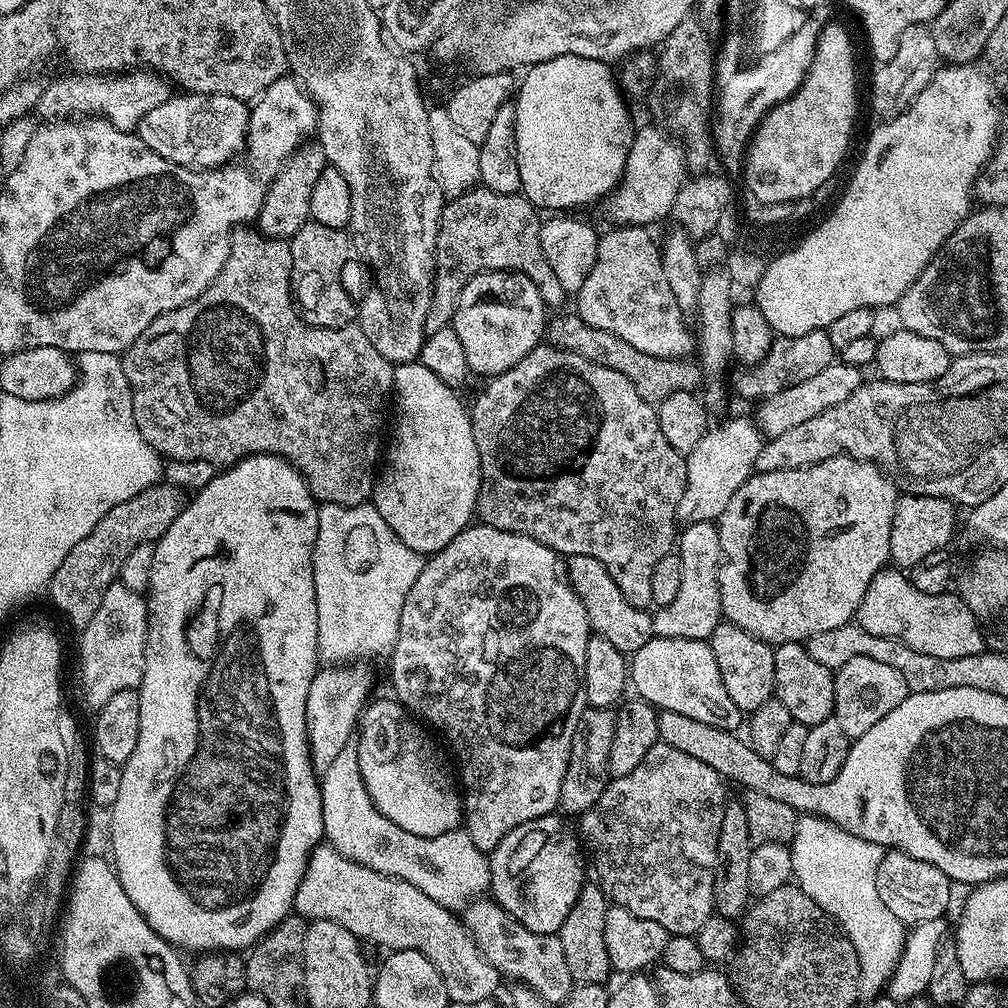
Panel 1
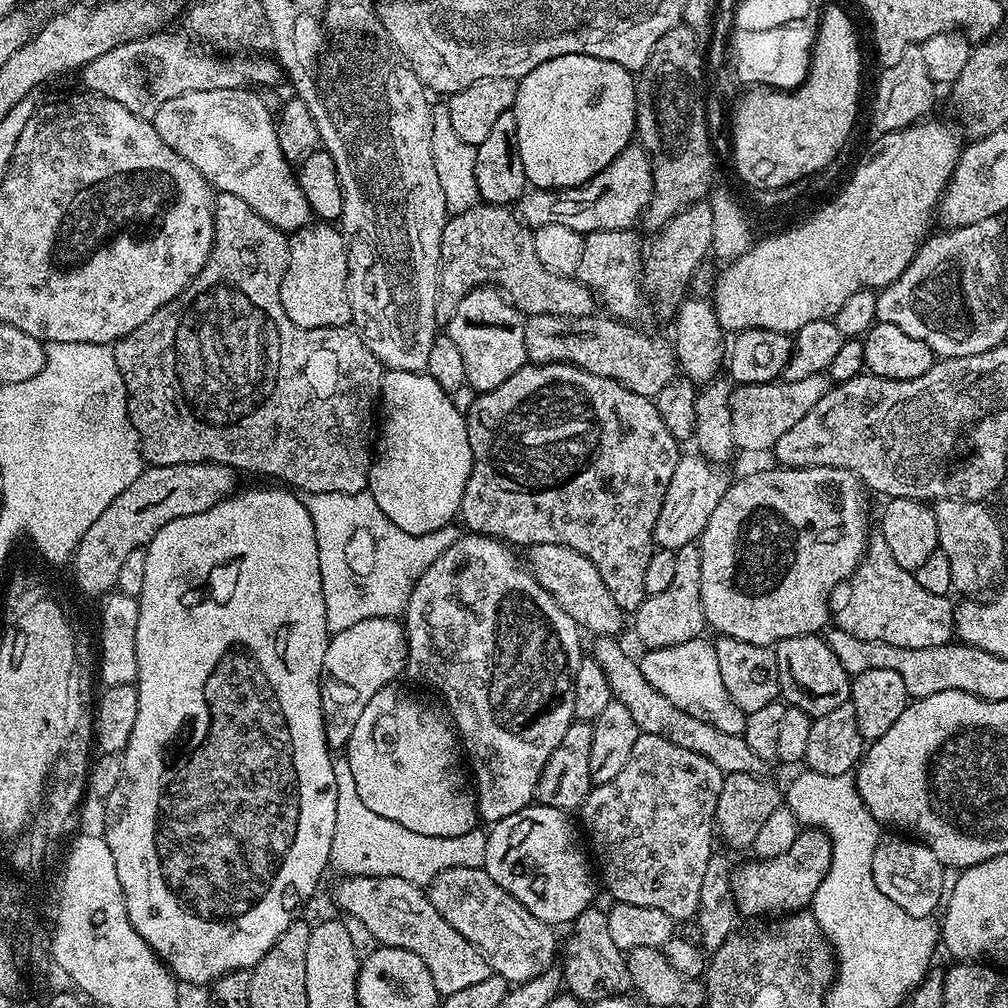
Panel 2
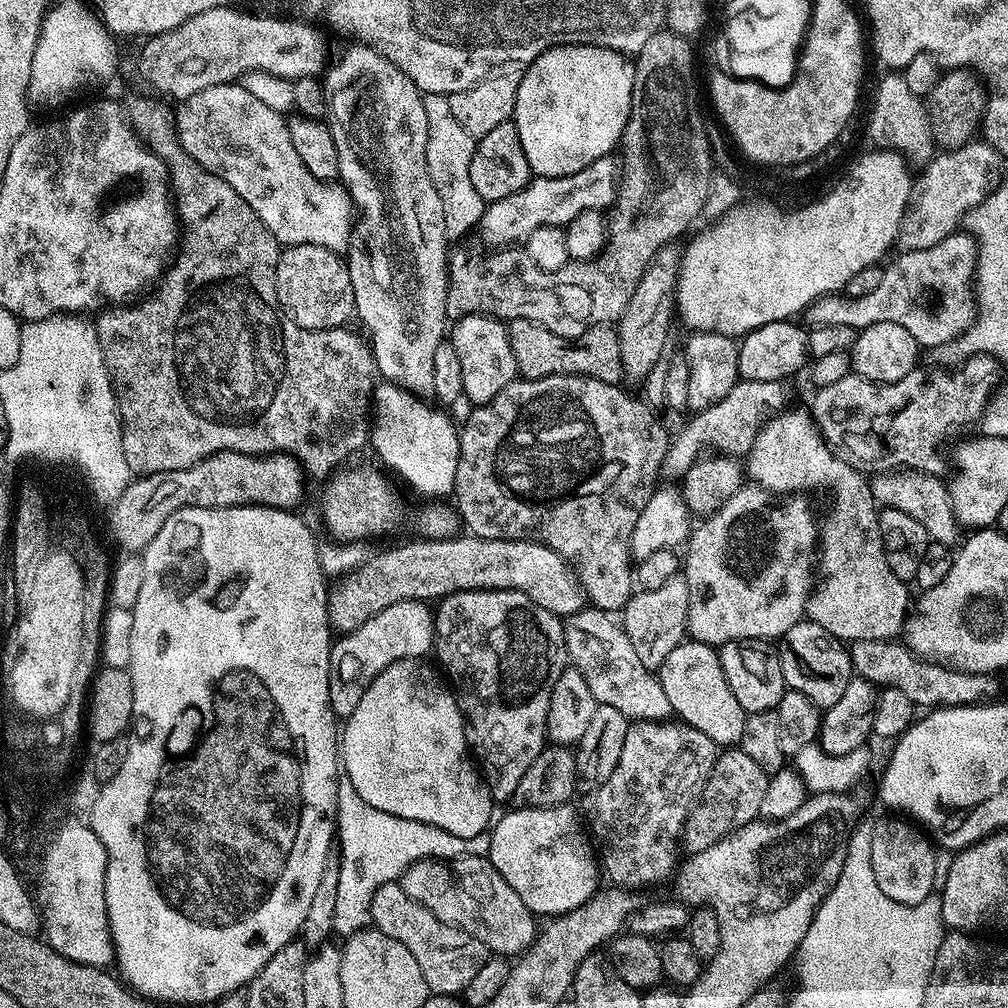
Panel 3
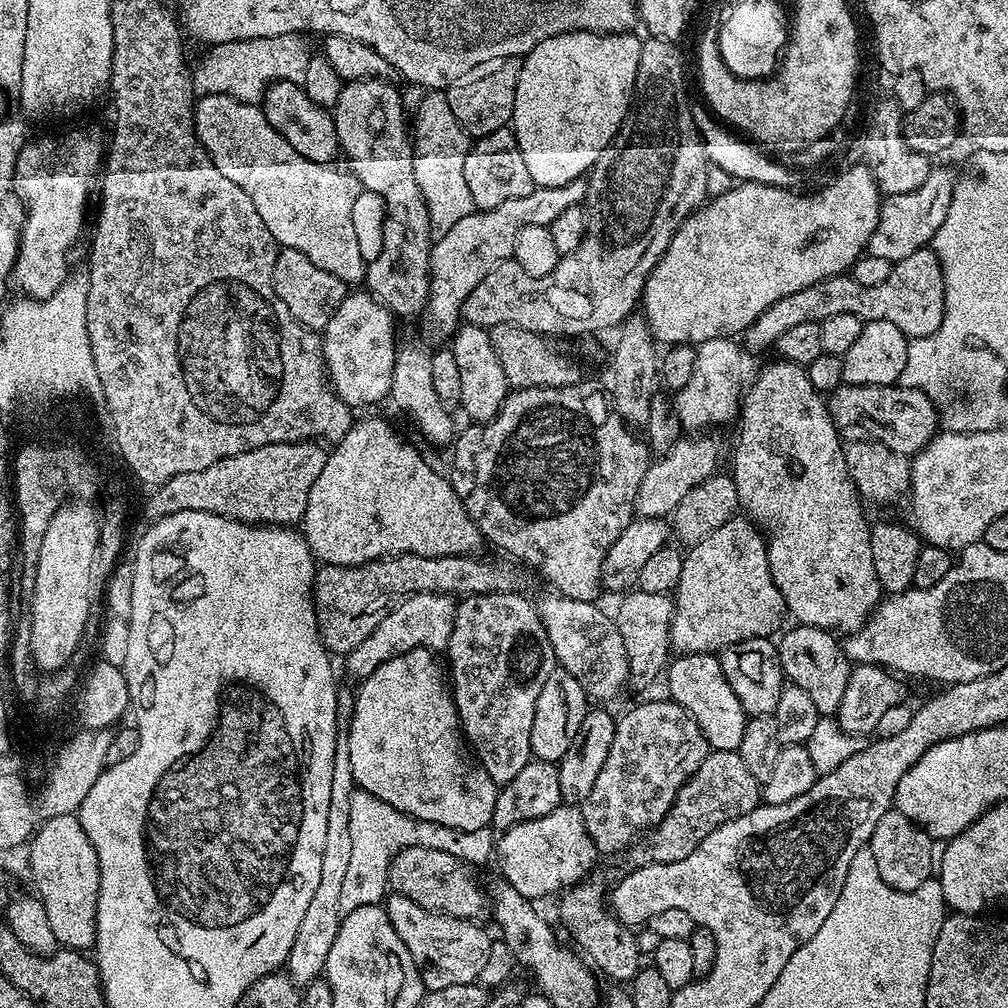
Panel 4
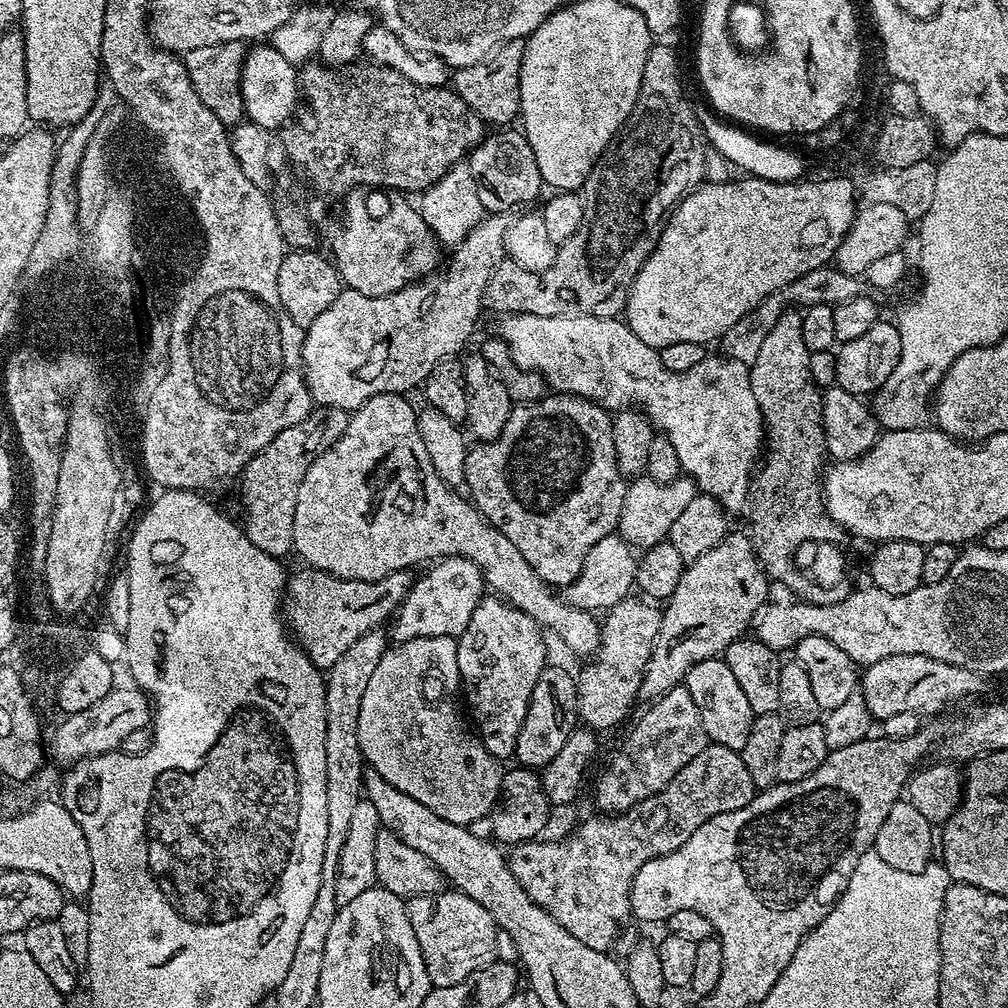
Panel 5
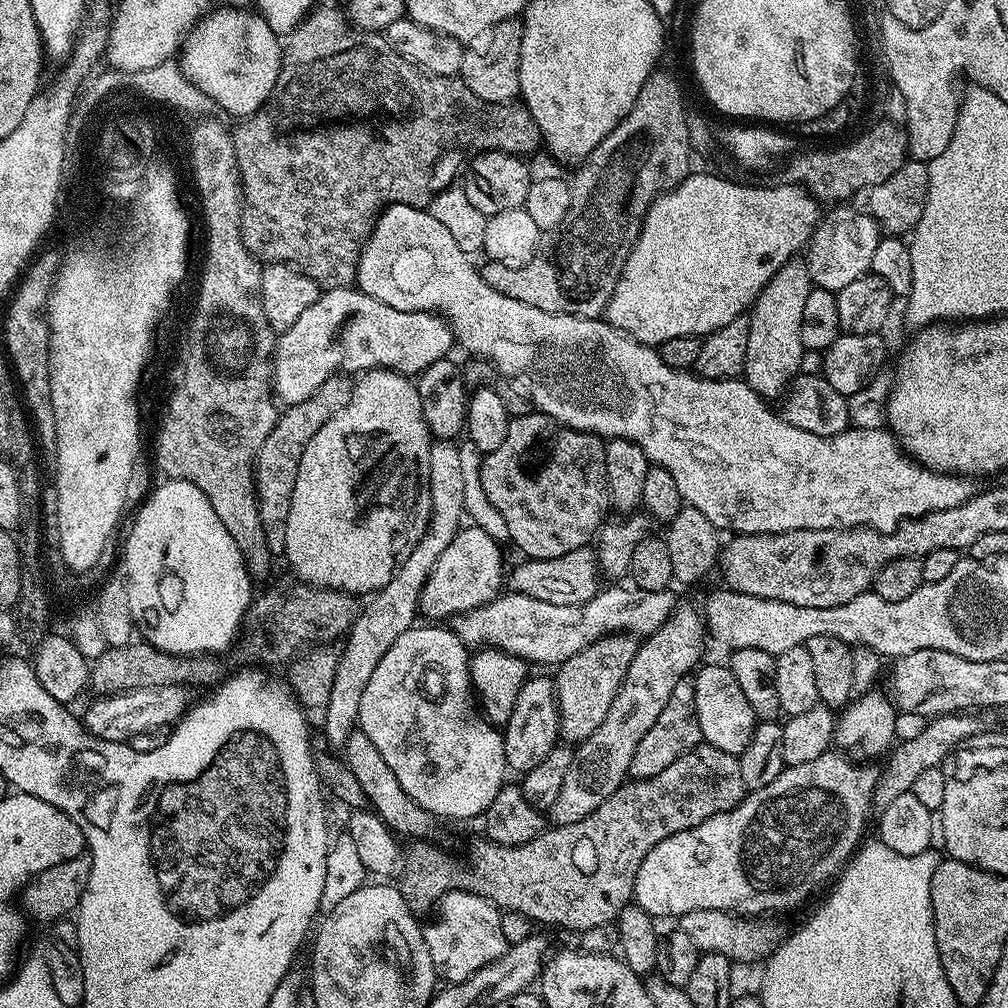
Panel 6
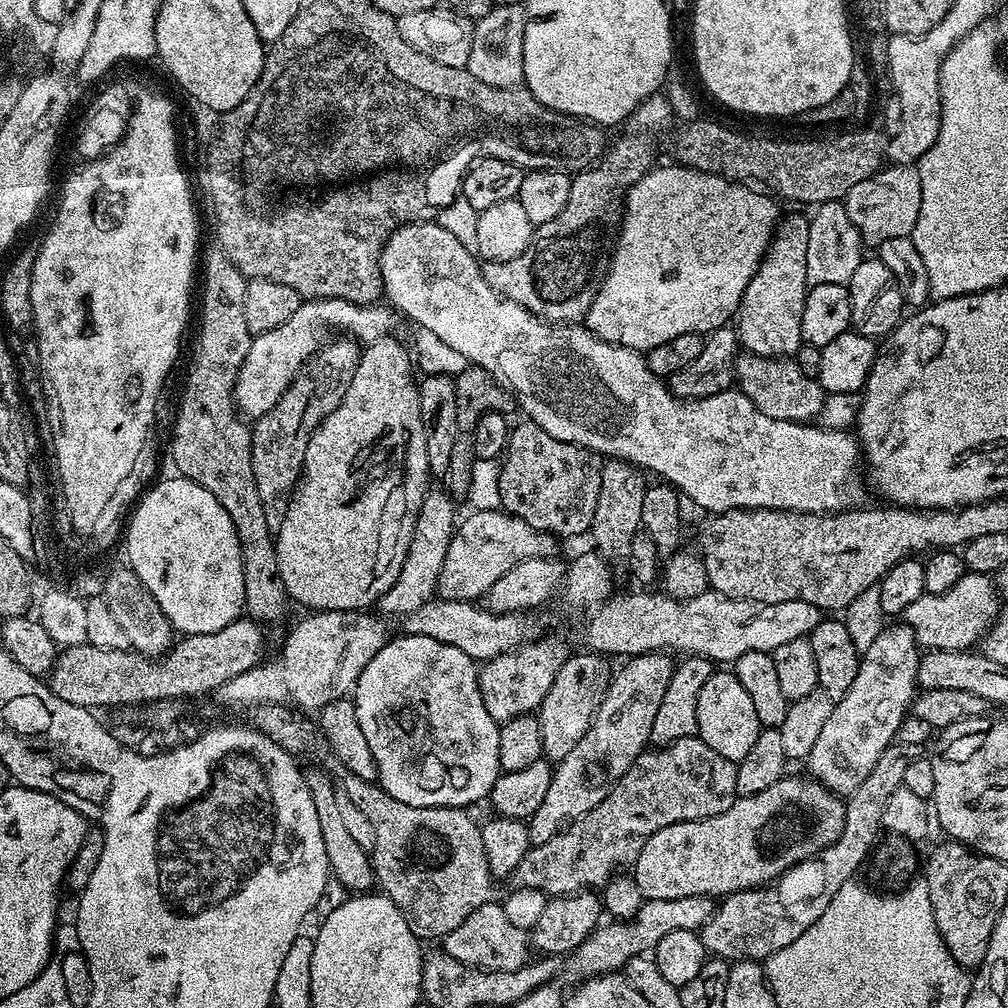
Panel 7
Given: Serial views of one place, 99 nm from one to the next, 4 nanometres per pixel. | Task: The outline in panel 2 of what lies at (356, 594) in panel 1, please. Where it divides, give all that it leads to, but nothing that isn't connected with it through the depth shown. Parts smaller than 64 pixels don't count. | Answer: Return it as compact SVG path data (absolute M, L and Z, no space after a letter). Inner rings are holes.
M366 490L358 494L309 492L306 503L318 542L318 570L322 574L326 622L332 634L366 622L366 618L399 617L414 581L458 538L452 526L421 536L398 530Z

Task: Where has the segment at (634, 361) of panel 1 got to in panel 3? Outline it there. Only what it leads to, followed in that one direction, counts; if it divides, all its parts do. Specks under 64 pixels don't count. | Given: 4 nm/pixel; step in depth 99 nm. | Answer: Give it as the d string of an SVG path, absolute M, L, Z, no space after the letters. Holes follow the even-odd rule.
M526 318L507 321L508 341L514 354L517 373L525 380L550 378L551 376L589 376L607 384L620 384L624 376L624 364L620 361L620 343L615 327L591 328L577 336L559 336L546 326L530 322Z

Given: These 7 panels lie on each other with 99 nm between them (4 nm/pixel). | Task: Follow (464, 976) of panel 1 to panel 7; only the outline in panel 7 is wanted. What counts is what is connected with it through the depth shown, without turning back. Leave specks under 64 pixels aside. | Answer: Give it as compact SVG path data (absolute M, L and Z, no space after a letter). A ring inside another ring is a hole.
M499 903L483 904L442 941L442 948L449 956L472 968L490 971L518 971L530 960L530 936L525 929L514 926L506 918L503 907Z

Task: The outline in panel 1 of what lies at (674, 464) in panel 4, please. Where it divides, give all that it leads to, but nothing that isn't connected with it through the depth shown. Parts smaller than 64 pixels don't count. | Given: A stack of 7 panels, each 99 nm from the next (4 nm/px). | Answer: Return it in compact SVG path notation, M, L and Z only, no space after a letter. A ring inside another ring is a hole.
M834 362L823 368L819 374L805 378L802 382L794 382L794 386L786 386L786 390L759 401L755 405L756 425L765 437L777 436L786 430L794 430L794 426L807 422L810 418L822 414L822 410L830 410L830 406L838 406L838 402L850 398L850 394L854 394L854 390L858 390L858 386L865 383L866 376L864 375L861 369Z

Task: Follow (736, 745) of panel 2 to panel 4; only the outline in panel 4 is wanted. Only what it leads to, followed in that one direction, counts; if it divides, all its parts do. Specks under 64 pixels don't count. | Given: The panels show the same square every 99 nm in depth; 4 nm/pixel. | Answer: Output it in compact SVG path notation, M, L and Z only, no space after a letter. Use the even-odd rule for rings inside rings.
M548 594L538 600L540 621L550 638L550 646L556 655L556 663L566 669L596 702L612 700L628 679L628 655L613 617L593 602L578 602L559 594Z

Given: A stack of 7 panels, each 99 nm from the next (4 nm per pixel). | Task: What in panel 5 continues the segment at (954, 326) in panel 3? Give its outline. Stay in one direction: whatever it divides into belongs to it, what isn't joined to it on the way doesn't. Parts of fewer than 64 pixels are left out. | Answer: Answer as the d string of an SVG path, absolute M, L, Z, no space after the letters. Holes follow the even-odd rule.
M825 266L815 268L806 274L802 274L792 284L787 284L785 288L779 288L774 294L762 298L754 310L750 310L726 334L722 334L718 341L719 355L734 362L742 362L751 366L754 358L758 358L758 350L762 350L762 342L766 342L766 334L778 322L778 318L789 306L799 306L801 309L809 308L815 304L831 304L833 306L842 302L850 302L850 298L861 295L862 284L857 277L851 276L841 271L835 266Z

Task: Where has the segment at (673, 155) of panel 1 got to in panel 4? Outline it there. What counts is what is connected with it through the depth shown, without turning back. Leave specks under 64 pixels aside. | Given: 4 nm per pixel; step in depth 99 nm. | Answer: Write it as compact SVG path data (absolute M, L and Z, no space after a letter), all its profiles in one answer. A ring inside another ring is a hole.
M581 178L566 182L566 186L533 187L526 198L510 198L502 206L474 210L466 218L454 222L444 236L435 241L430 261L428 281L428 307L422 313L422 321L436 336L451 337L462 317L460 311L474 286L504 260L513 259L514 242L522 226L551 226L562 210L570 210L575 204L583 205L588 195L588 181Z

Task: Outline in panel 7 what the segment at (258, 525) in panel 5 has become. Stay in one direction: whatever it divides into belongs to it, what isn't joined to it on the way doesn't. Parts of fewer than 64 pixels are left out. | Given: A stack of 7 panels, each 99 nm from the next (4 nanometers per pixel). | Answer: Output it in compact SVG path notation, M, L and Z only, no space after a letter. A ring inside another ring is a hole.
M355 339L332 340L328 345L326 344L297 372L296 377L292 379L290 386L282 394L282 398L278 398L274 407L251 425L254 482L258 486L258 498L262 498L262 510L266 513L266 526L270 526L273 534L282 530L282 521L286 518L286 510L292 501L292 494L296 491L296 484L300 481L300 472L304 469L306 458L306 446L314 430L318 430L320 423L335 410L342 402L342 398L346 398L346 390L350 390L350 378L354 378L354 370L358 370L362 348Z

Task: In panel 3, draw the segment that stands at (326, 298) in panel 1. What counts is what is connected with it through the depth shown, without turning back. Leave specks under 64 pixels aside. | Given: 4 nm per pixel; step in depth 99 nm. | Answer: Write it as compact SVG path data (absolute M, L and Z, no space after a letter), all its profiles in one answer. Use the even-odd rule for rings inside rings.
M290 244L281 251L274 274L276 302L280 311L288 319L294 321L311 332L330 332L334 328L345 327L354 316L354 286L350 286L350 270L345 257L334 250L326 250L326 246L313 244Z

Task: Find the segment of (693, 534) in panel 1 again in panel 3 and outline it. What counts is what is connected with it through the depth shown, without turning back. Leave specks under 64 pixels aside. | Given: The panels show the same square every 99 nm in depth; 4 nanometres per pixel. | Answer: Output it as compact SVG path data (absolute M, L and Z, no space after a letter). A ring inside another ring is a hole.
M677 574L666 582L666 586L658 586L658 590L637 591L628 599L622 610L622 627L626 638L630 638L630 646L638 650L638 658L642 666L650 670L659 670L662 662L666 662L666 654L674 650L674 646L683 644L688 631L688 587L683 575Z

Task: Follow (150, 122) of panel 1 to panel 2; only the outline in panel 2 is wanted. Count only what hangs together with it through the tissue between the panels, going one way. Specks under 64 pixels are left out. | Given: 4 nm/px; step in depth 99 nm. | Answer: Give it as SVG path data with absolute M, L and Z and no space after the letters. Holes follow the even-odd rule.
M227 88L181 94L179 98L170 98L166 106L156 111L154 123L162 142L166 142L170 150L182 154L186 162L194 165L213 189L242 198L242 202L246 202L250 210L266 218L266 222L282 229L285 234L291 234L313 223L314 215L306 194L302 192L300 181L294 175L293 165L282 154L282 146L279 145L276 133L277 121L254 93L255 91L247 88Z

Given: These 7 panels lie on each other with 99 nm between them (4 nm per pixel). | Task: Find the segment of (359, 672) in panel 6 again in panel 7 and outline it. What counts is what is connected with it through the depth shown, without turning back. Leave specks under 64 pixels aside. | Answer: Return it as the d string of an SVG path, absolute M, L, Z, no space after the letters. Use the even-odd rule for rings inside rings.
M432 486L425 492L422 506L418 510L418 518L414 522L410 550L406 550L406 562L402 562L398 578L394 578L394 586L390 586L390 590L386 590L386 594L382 594L382 598L378 601L378 608L381 608L379 611L385 617L406 617L414 610L418 610L418 606L426 606L426 602L430 602L437 595L442 562L446 562L446 550L450 550L450 542L458 523L456 504L457 501L449 496L443 487Z

